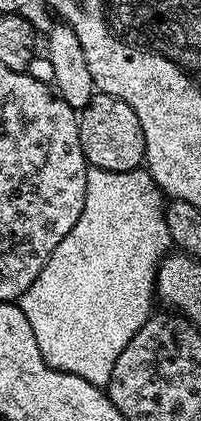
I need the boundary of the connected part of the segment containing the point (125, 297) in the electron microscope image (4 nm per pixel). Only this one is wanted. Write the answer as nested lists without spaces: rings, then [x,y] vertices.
[[[90,167],[87,171],[87,195],[83,203],[83,211],[75,223],[75,227],[71,227],[71,231],[67,231],[63,243],[59,243],[59,247],[55,247],[55,251],[51,251],[51,259],[47,259],[43,271],[39,271],[39,279],[35,279],[35,283],[31,283],[31,287],[27,287],[25,294],[19,298],[23,315],[27,315],[27,323],[31,323],[31,331],[35,331],[35,343],[45,362],[53,369],[71,375],[79,375],[79,379],[87,379],[94,383],[108,383],[111,379],[111,371],[115,367],[115,359],[119,359],[123,347],[127,347],[127,343],[131,343],[131,339],[137,334],[141,324],[149,320],[151,316],[149,308],[152,307],[153,301],[155,302],[157,266],[161,264],[161,258],[170,252],[172,245],[173,240],[165,222],[163,197],[158,192],[153,176],[148,171],[144,168],[131,171],[103,171]]]

